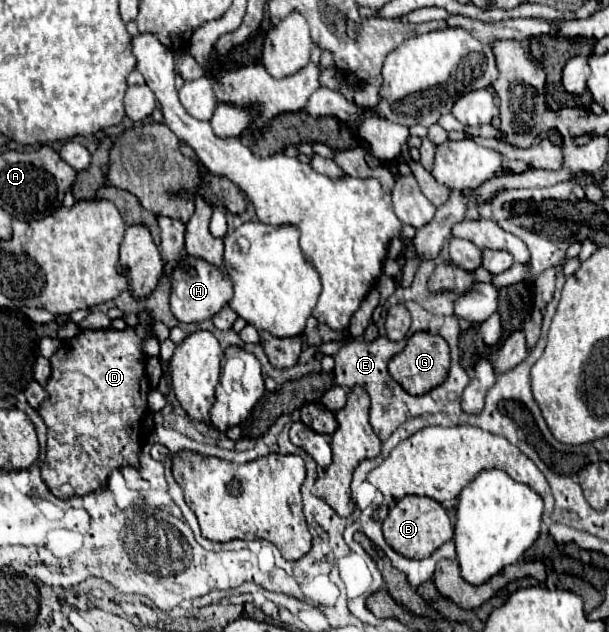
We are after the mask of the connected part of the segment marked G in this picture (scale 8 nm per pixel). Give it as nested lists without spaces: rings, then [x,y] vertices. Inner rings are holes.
[[[415,332],[401,354],[393,356],[389,362],[389,374],[399,382],[403,390],[407,390],[413,396],[427,394],[435,386],[439,386],[449,372],[449,346],[441,336],[433,336],[429,332]]]

